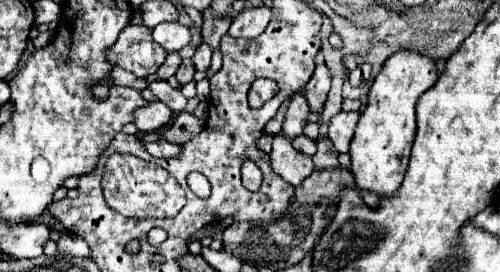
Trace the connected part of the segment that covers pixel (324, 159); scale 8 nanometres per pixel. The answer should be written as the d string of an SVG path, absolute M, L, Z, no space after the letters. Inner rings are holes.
M322 138L322 140L318 140L318 152L314 154L312 160L318 170L322 170L326 166L338 166L338 152L334 150L332 142Z

